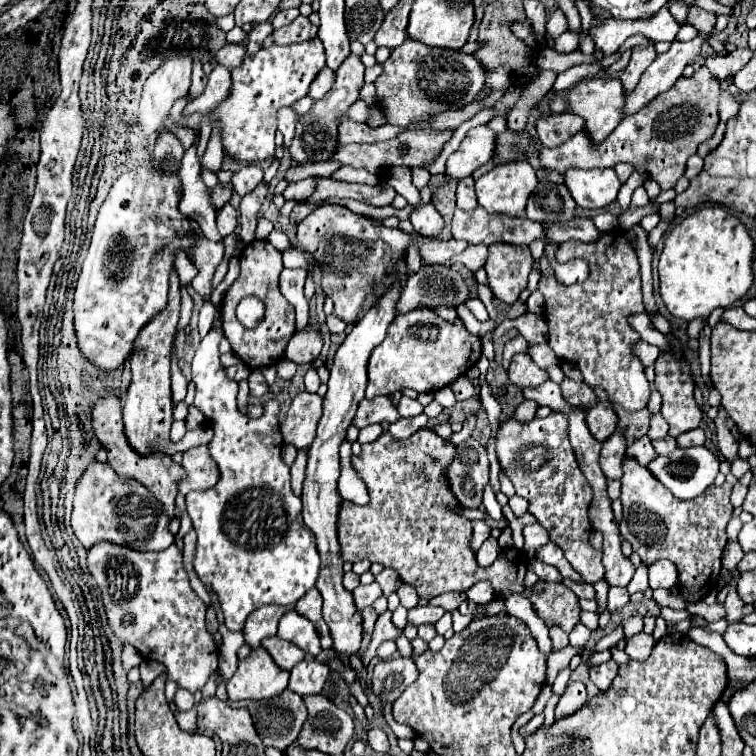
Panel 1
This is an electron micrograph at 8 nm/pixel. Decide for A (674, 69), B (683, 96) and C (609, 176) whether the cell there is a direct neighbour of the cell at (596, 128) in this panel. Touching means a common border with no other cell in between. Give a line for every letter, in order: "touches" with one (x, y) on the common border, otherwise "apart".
A: touches (623, 105)
B: touches (605, 137)
C: apart

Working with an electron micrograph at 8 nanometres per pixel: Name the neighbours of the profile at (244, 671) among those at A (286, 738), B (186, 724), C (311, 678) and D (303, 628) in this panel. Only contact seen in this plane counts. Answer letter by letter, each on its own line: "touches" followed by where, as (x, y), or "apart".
A: touches (265, 699)
B: apart
C: touches (288, 679)
D: apart

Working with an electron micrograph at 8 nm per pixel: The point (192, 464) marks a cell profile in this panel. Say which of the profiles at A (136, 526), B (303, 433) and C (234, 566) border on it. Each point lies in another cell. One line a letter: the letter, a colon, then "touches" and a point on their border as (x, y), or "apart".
A: apart
B: apart
C: touches (218, 473)

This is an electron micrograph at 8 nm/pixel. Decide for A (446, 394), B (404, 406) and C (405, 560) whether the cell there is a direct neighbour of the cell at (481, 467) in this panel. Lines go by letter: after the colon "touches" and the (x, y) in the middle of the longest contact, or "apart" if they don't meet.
A: apart
B: apart
C: touches (448, 482)

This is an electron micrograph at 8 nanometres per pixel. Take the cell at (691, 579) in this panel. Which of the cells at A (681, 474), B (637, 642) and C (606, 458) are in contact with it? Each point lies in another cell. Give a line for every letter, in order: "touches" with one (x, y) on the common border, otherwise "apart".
A: touches (670, 490)
B: apart
C: touches (622, 468)

